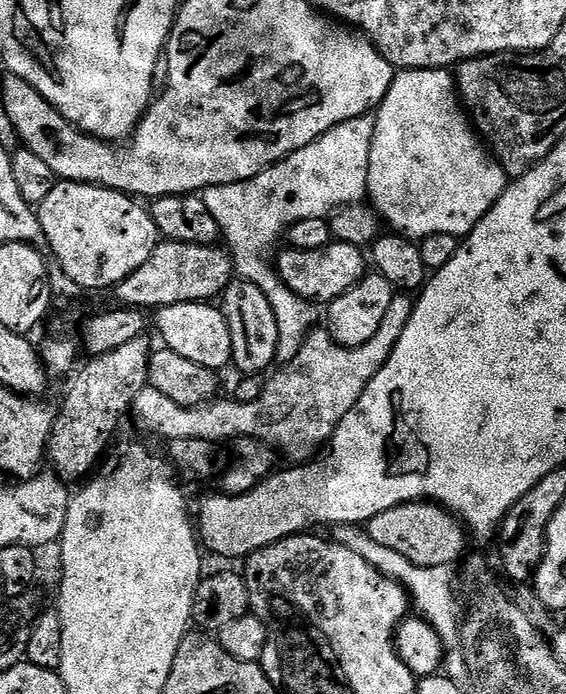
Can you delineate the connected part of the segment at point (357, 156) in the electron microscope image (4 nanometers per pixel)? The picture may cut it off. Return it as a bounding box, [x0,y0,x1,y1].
[202,114,376,361]

